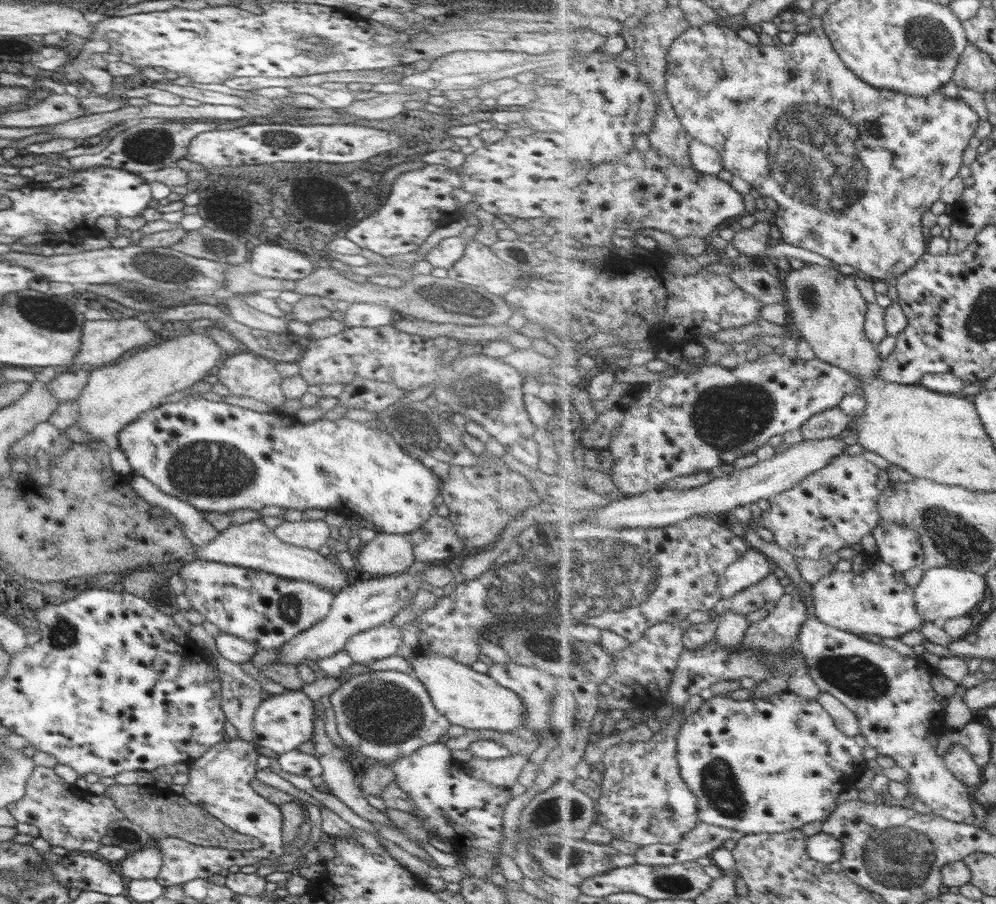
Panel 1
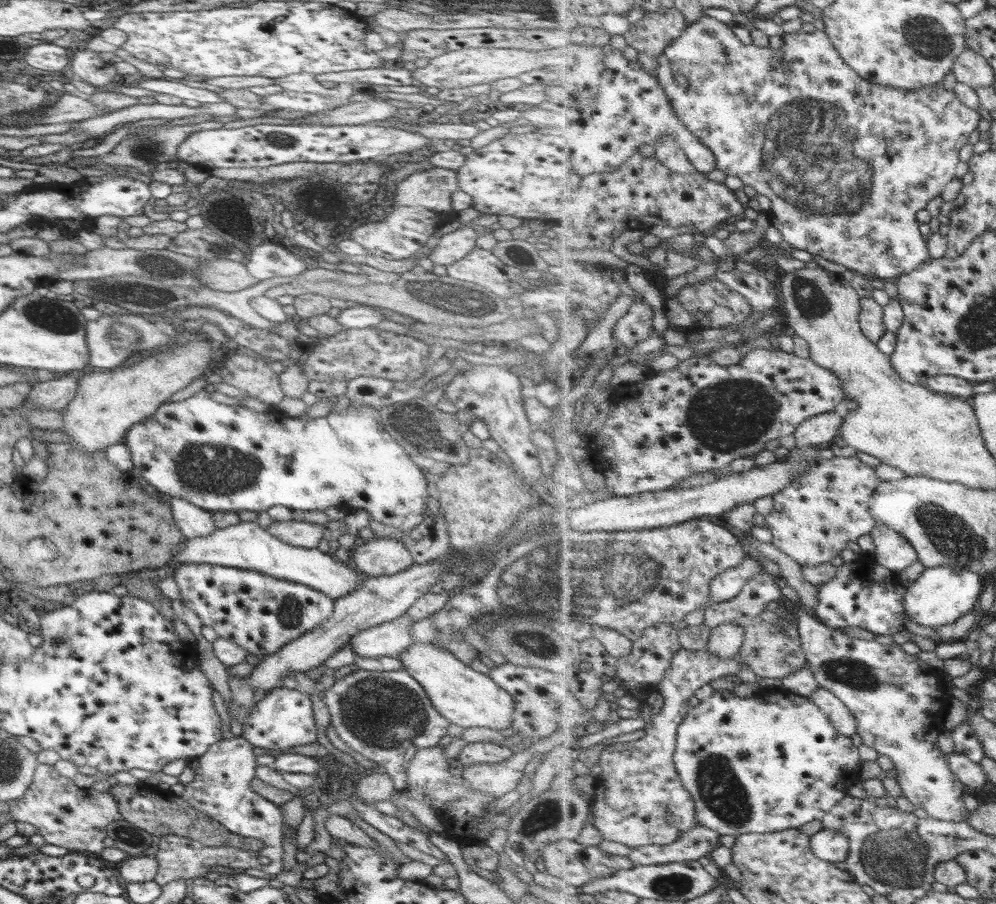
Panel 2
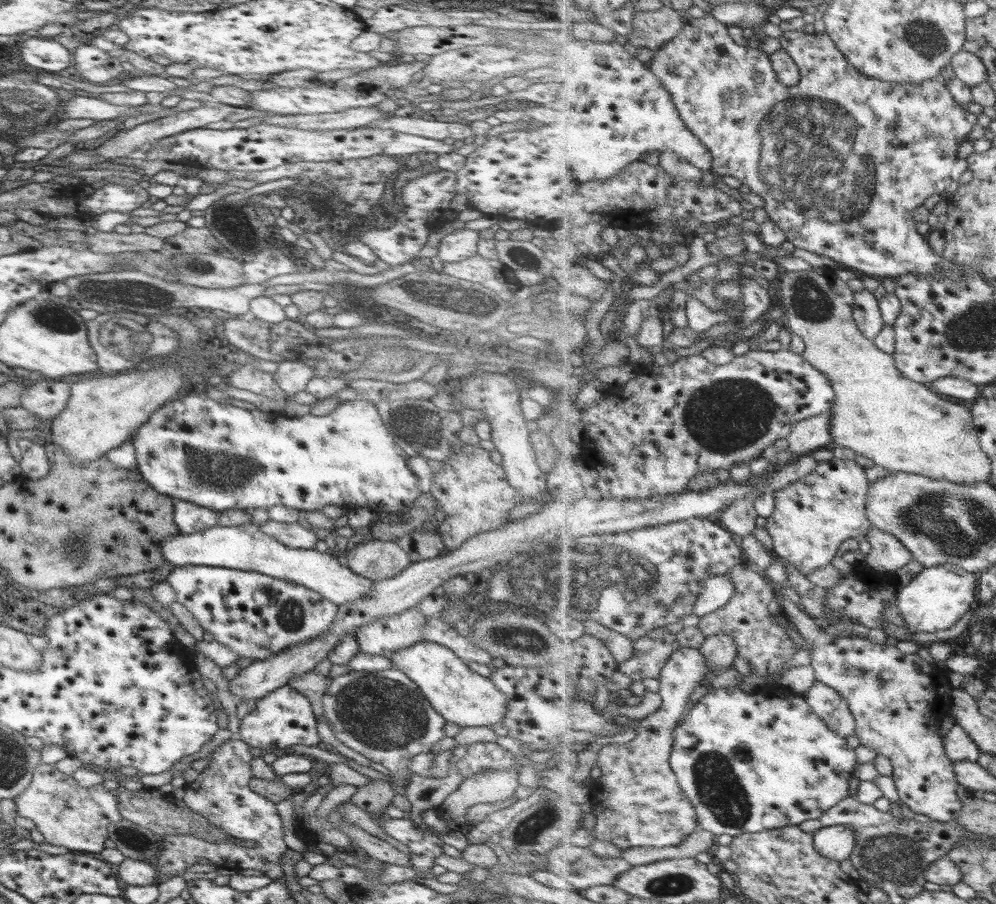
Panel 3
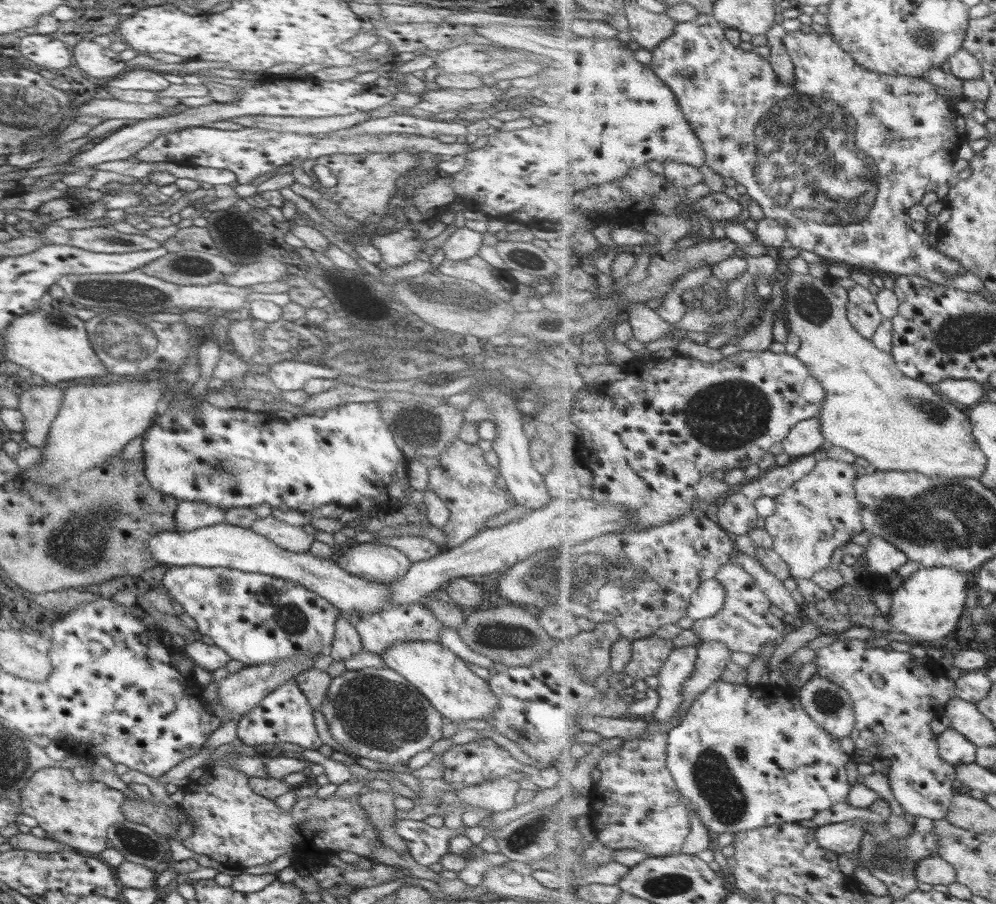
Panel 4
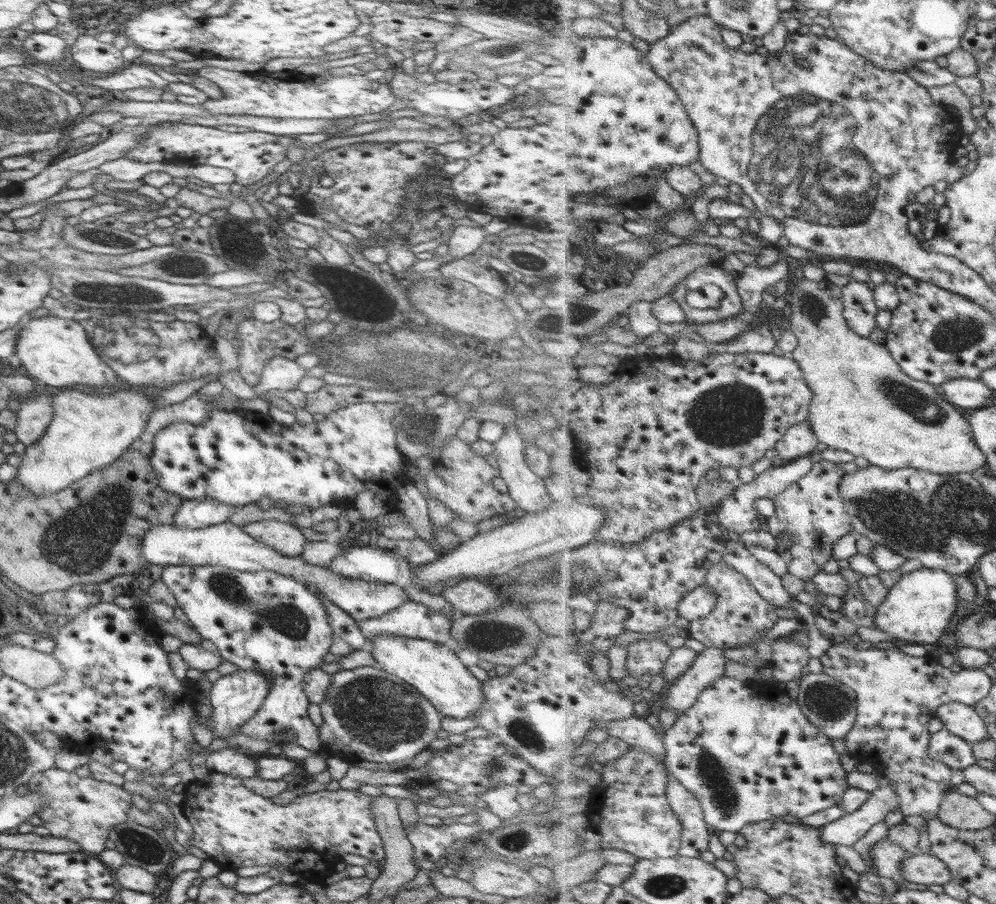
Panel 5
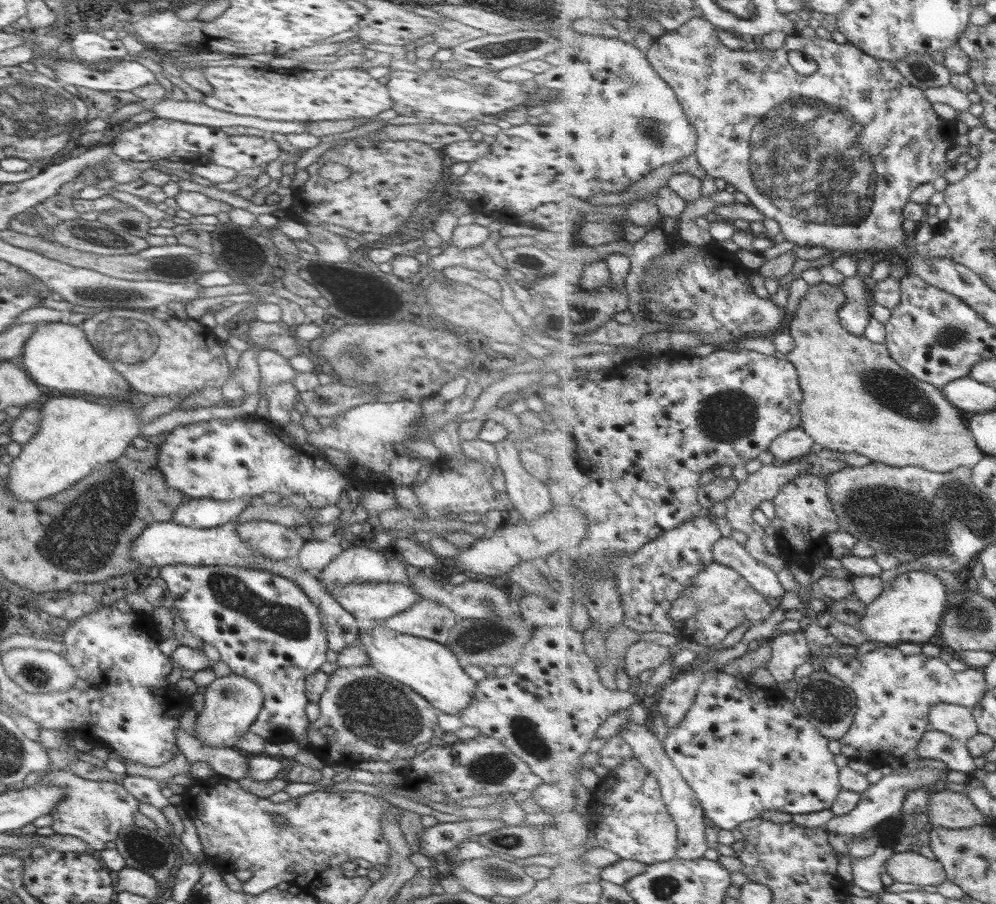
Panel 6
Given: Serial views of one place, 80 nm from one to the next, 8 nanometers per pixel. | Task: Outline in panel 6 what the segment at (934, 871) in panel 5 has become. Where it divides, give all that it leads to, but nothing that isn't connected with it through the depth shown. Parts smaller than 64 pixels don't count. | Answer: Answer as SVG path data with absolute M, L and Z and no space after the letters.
M915 851L897 852L885 866L886 872L897 882L920 886L939 886L948 879L943 864Z

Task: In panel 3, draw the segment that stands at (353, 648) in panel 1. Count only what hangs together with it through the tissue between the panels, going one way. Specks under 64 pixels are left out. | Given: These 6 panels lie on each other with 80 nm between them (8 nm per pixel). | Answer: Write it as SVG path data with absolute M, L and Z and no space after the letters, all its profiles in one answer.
M411 608L403 613L363 625L353 634L359 653L383 656L389 659L393 653L423 641L421 630L427 618L417 609Z

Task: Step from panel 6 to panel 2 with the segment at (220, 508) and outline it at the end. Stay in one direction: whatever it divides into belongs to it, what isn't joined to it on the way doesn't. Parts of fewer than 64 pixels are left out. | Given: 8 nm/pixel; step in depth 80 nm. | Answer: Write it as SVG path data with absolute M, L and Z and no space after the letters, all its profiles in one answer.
M168 497L167 499L173 520L186 539L207 536L216 529L206 509L197 508L182 498Z

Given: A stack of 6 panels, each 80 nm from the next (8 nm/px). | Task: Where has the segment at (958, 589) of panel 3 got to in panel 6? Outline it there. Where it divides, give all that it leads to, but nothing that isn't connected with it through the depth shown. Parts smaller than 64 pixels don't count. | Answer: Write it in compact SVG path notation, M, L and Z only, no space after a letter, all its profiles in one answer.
M931 570L903 571L901 576L891 583L885 583L883 593L865 608L861 620L857 618L855 628L867 636L869 642L887 642L885 645L895 646L895 642L927 643L939 635L943 615L949 610L947 588L939 576Z

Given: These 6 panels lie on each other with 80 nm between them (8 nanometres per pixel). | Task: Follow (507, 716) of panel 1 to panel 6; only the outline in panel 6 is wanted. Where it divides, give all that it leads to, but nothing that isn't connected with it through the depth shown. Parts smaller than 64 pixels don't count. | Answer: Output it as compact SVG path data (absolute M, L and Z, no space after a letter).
M377 622L364 633L358 633L358 644L370 662L370 667L404 684L422 696L438 712L457 715L471 702L476 682L459 666L457 658L445 645L426 638L397 634Z

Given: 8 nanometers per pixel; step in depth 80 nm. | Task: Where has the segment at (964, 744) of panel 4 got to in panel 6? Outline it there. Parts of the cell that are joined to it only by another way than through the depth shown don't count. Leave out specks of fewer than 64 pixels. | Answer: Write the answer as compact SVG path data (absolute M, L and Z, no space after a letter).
M939 730L923 734L918 753L922 758L942 760L951 770L958 770L968 775L976 768L973 762L975 757L971 756L968 746Z

